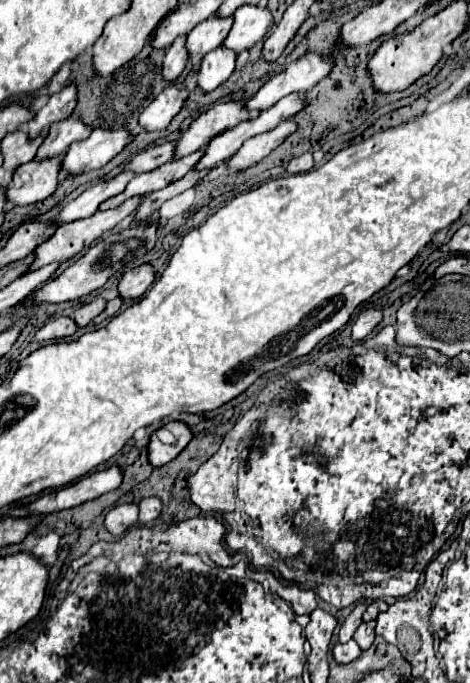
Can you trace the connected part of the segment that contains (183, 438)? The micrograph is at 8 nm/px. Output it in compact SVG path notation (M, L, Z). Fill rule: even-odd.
M171 421L171 423L163 425L155 433L151 433L151 439L147 445L149 463L153 467L161 467L161 465L169 463L185 449L185 445L191 441L191 437L193 437L191 429L181 421Z

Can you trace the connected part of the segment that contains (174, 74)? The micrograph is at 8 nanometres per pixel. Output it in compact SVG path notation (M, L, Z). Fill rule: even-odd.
M181 35L181 37L177 37L177 41L173 41L173 45L165 53L163 77L167 81L175 81L181 75L181 71L185 69L187 61L189 61L189 53L185 49L185 35Z

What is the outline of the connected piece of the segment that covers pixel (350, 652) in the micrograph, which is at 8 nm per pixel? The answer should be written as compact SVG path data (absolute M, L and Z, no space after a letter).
M351 639L351 641L347 641L347 643L335 643L333 649L331 649L331 653L333 653L333 659L335 659L337 663L345 665L345 663L357 659L357 657L361 655L361 649L359 649L359 645Z

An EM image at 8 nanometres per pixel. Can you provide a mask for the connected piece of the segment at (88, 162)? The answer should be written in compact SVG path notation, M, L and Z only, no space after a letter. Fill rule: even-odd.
M119 127L119 129L93 129L93 133L77 141L69 147L63 159L63 173L67 175L77 175L85 171L93 171L109 163L117 153L123 151L127 143L133 141L133 135L129 129Z

